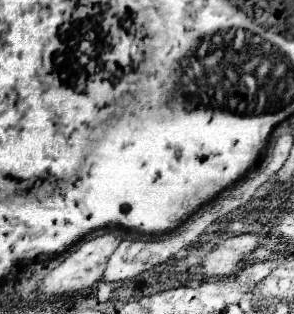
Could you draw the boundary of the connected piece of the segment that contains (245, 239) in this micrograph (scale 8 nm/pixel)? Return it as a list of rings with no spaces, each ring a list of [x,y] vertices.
[[[241,234],[221,242],[213,252],[209,252],[203,260],[203,272],[207,276],[231,276],[241,268],[241,262],[249,258],[249,254],[263,244],[263,236],[259,234]]]

